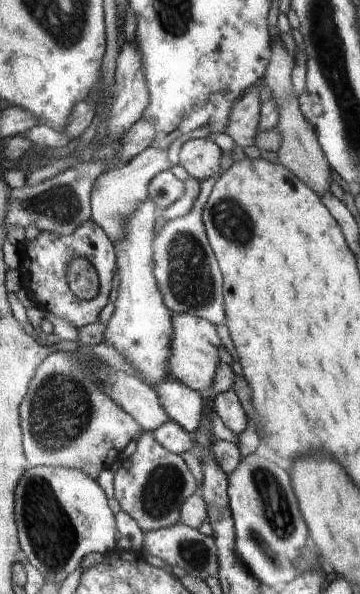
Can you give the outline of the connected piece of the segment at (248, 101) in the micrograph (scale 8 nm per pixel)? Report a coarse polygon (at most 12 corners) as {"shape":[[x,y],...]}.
{"shape":[[257,84],[229,117],[225,134],[241,148],[256,145],[260,128]]}

